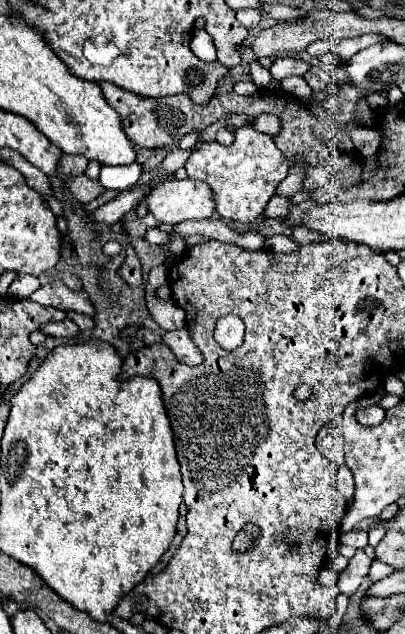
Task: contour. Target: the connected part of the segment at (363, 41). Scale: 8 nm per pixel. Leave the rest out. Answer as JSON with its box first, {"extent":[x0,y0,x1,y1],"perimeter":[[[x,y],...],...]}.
{"extent":[333,35,385,61],"perimeter":[[[359,35],[359,37],[353,37],[353,39],[341,39],[341,41],[337,41],[333,51],[337,53],[339,61],[347,61],[357,51],[361,51],[361,49],[373,45],[373,43],[385,43],[385,37],[383,35]]]}

